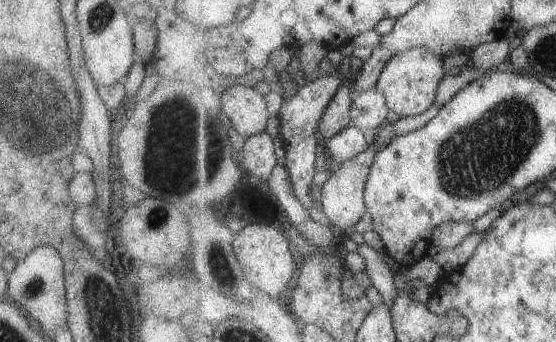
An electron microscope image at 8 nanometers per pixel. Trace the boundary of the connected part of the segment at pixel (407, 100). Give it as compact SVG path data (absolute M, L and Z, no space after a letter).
M419 46L392 56L376 86L385 94L391 113L398 115L399 118L419 116L434 104L433 100L443 76L446 74L442 57Z

